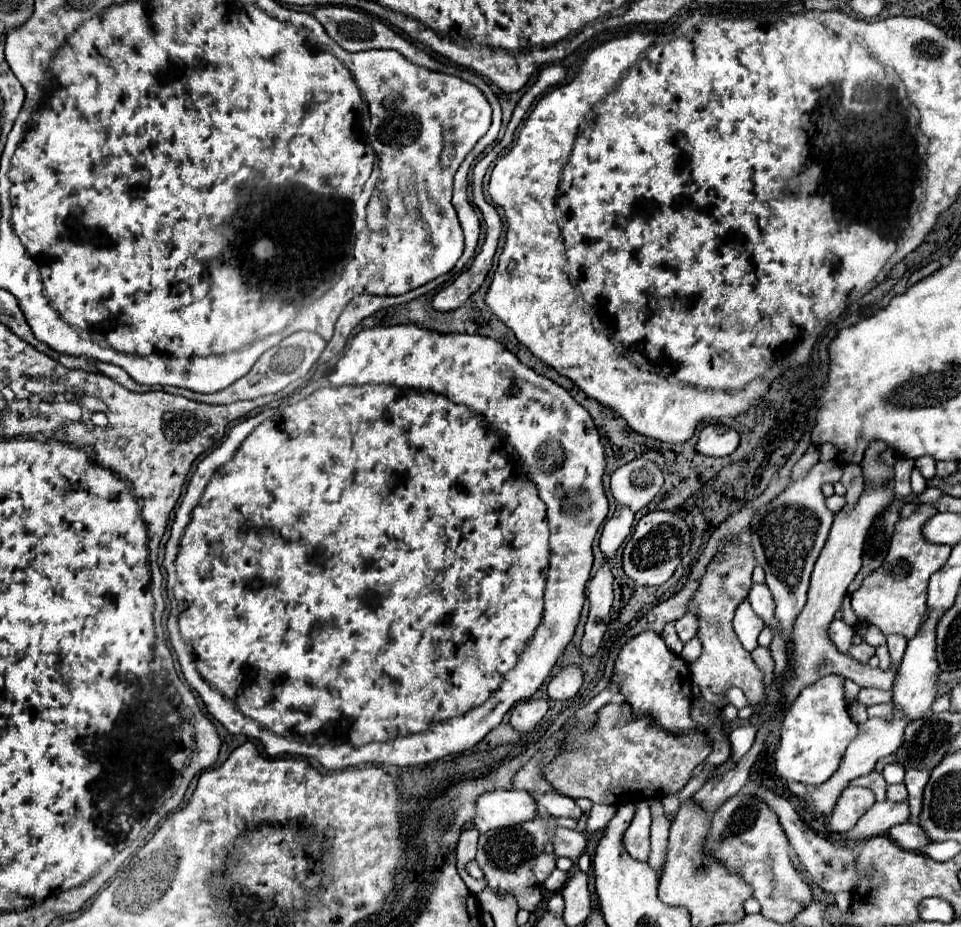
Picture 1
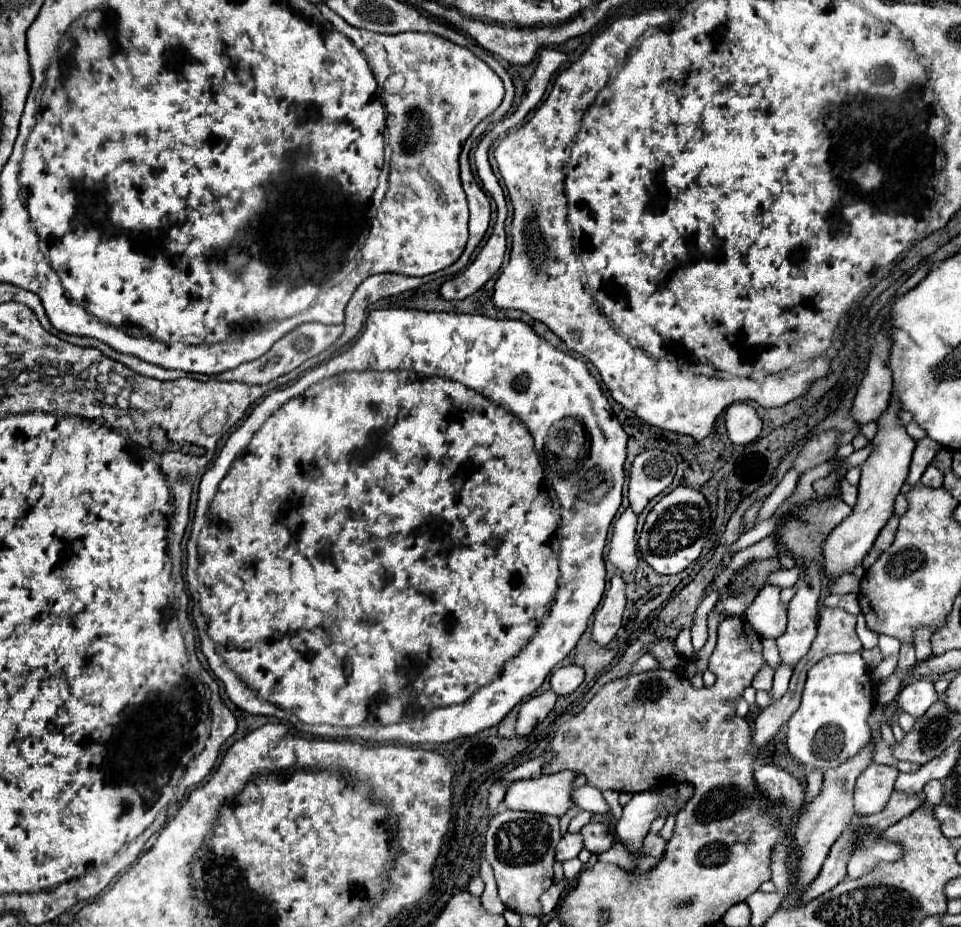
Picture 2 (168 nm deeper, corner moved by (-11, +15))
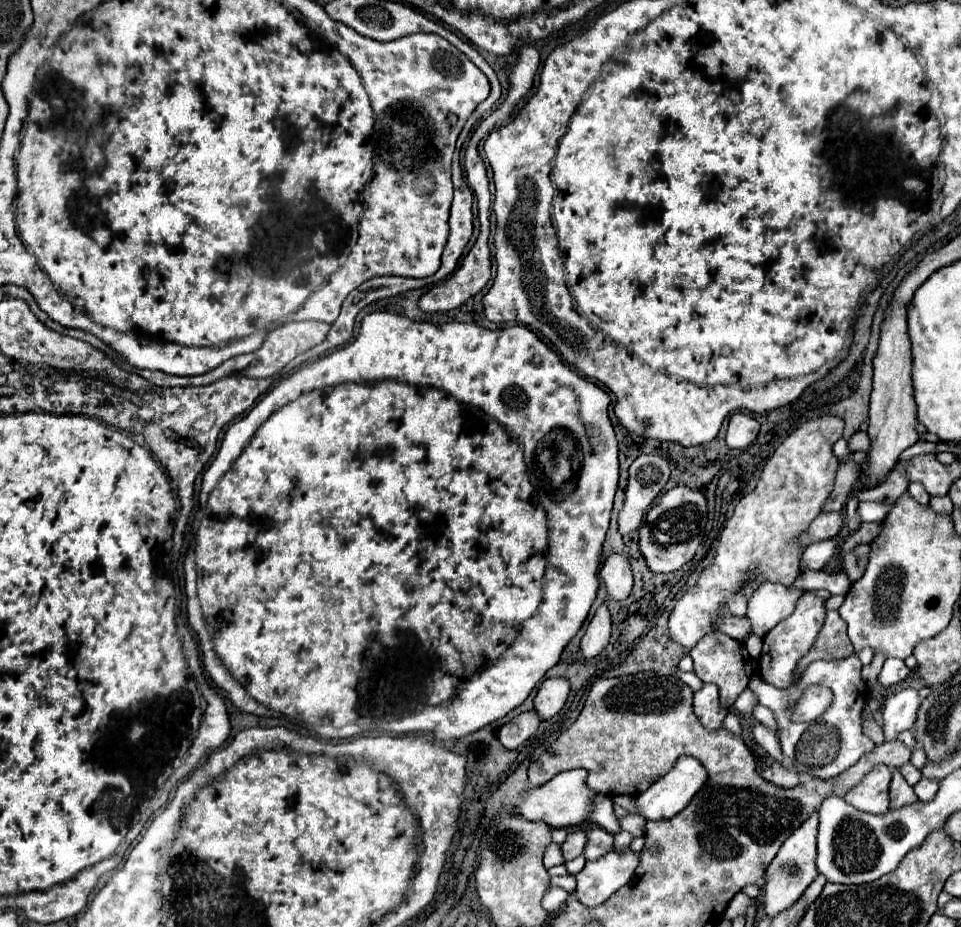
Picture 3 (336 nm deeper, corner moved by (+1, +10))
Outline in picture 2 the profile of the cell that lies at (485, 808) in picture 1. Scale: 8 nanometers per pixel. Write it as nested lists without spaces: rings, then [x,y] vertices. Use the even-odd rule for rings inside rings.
[[[560,771],[540,775],[536,779],[512,781],[506,787],[504,805],[516,811],[532,811],[540,815],[562,817],[572,805],[572,779],[576,773]]]

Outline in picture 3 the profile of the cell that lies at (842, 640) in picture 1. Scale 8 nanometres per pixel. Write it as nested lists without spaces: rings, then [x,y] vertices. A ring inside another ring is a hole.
[[[830,610],[826,614],[826,622],[816,638],[814,648],[800,660],[796,678],[800,678],[804,668],[814,660],[840,660],[850,654],[854,654],[854,648],[852,648],[852,642],[848,642],[846,622],[840,618],[836,610]]]

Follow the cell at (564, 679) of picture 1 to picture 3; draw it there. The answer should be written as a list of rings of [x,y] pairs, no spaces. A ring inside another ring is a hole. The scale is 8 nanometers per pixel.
[[[564,678],[544,680],[534,698],[534,712],[540,716],[540,720],[554,718],[566,704],[568,692],[570,692],[570,684]]]

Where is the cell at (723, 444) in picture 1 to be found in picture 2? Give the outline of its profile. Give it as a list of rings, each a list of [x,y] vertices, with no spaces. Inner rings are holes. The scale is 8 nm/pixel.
[[[746,403],[730,405],[726,409],[724,425],[726,425],[728,439],[732,443],[736,443],[736,445],[748,445],[748,443],[752,443],[760,435],[760,431],[762,431],[760,417]]]

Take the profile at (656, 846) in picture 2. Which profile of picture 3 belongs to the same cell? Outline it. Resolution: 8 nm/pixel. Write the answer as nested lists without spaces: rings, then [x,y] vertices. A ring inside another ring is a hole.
[[[612,850],[600,860],[586,862],[586,866],[576,874],[578,902],[590,908],[604,904],[618,888],[630,882],[636,866],[638,854],[632,850],[624,852],[622,856]]]

